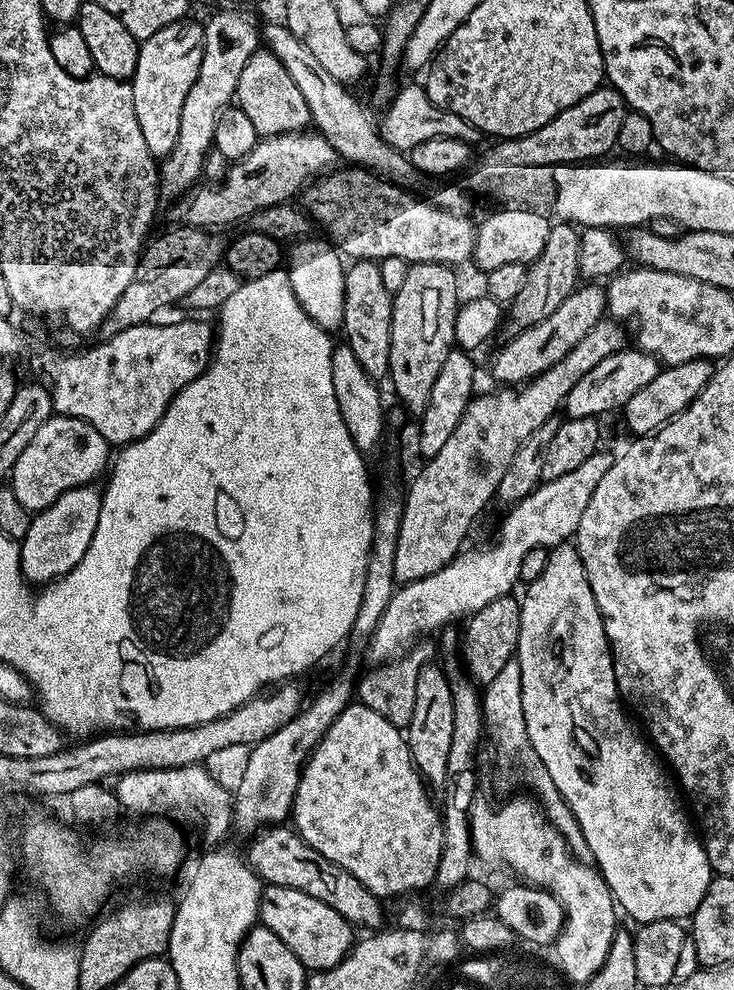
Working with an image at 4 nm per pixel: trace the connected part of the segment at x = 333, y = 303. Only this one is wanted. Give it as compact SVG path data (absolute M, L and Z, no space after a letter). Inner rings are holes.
M305 238L293 243L292 257L287 257L286 271L290 278L290 286L294 290L294 298L318 322L318 326L329 330L339 329L344 322L344 270L345 261L341 253L327 239L312 240Z

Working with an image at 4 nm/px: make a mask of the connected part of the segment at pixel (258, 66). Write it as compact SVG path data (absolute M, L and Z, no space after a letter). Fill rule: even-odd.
M257 50L246 62L242 74L238 77L235 103L250 118L257 137L281 136L291 132L305 131L312 124L310 106L306 106L306 98L298 91L298 86L290 78L286 66L274 58L274 54L267 50Z

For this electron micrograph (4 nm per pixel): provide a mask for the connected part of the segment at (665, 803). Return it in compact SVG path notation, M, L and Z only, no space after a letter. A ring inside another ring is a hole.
M565 542L557 544L555 548L551 549L546 562L546 570L542 570L542 574L538 574L538 578L531 580L525 588L528 589L525 590L524 596L522 595L520 600L520 637L516 650L522 666L522 710L526 714L528 737L532 748L536 751L536 756L542 762L544 769L550 774L554 786L558 786L562 798L570 806L570 810L586 838L591 859L598 871L604 875L604 881L610 886L612 898L617 905L623 911L625 908L636 919L637 925L655 920L683 921L685 918L691 917L692 913L696 911L696 907L702 902L714 873L701 837L694 831L694 824L686 811L685 801L682 799L669 769L662 763L661 757L654 751L653 745L646 739L645 733L634 723L633 717L629 715L621 701L614 674L612 647L608 645L608 635L604 629L604 617L598 610L598 602L594 602L594 590L590 590L590 582L586 578L586 570L582 566L582 558L578 554L575 543Z

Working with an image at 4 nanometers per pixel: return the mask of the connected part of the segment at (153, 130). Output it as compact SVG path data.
M192 19L170 22L170 26L162 26L158 34L139 41L138 66L130 81L130 90L134 94L134 115L138 118L138 127L142 129L142 138L150 154L157 158L167 156L174 142L178 142L182 106L202 66L204 24Z

